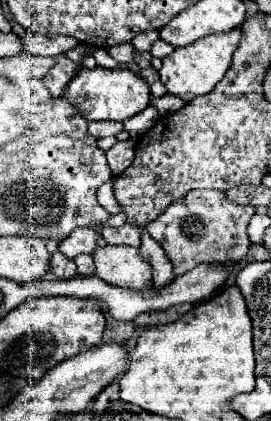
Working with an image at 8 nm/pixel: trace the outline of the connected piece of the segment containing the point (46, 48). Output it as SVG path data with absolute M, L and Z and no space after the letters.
M30 33L28 37L24 37L24 45L26 51L32 55L40 55L40 57L56 57L62 53L68 53L70 49L74 49L78 45L78 41L74 41L74 37L46 37L46 35L36 35Z

